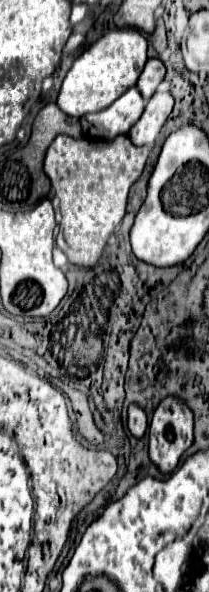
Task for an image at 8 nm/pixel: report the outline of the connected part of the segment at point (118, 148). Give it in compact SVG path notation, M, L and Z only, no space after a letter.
M126 134L110 142L76 142L70 136L56 136L44 159L56 196L60 198L62 220L56 244L76 266L94 266L114 228L122 222L130 186L140 178L148 160L148 146L134 146Z

